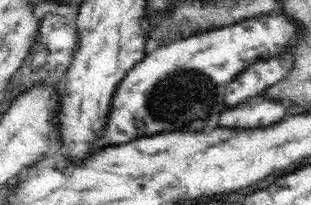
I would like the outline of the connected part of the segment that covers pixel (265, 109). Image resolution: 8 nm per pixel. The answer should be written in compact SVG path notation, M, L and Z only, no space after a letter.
M263 100L259 104L243 106L243 108L231 108L221 114L219 126L233 126L233 128L265 128L275 122L279 122L285 114L285 108L281 102L275 100Z

